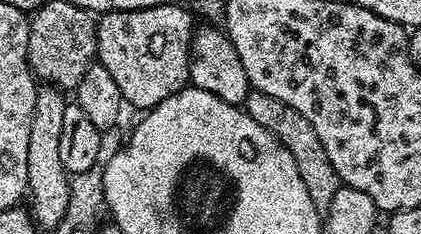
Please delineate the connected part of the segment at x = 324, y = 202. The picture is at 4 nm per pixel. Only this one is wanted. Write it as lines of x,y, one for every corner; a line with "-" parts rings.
255,90
249,91
242,107
250,114
250,118
254,118
254,122
258,122
258,126
270,130
279,138
280,144
290,150
298,166
298,174
302,174
306,194
310,194
316,209
328,209
330,198
334,198
334,194
342,185
334,166
330,166
330,158
326,158
326,150
322,150
322,142
318,142
318,134
314,134
314,126
310,126
310,122
306,122
306,118
302,118
302,114
294,110
294,106
286,106
286,102
278,102
278,98
270,98
270,94

